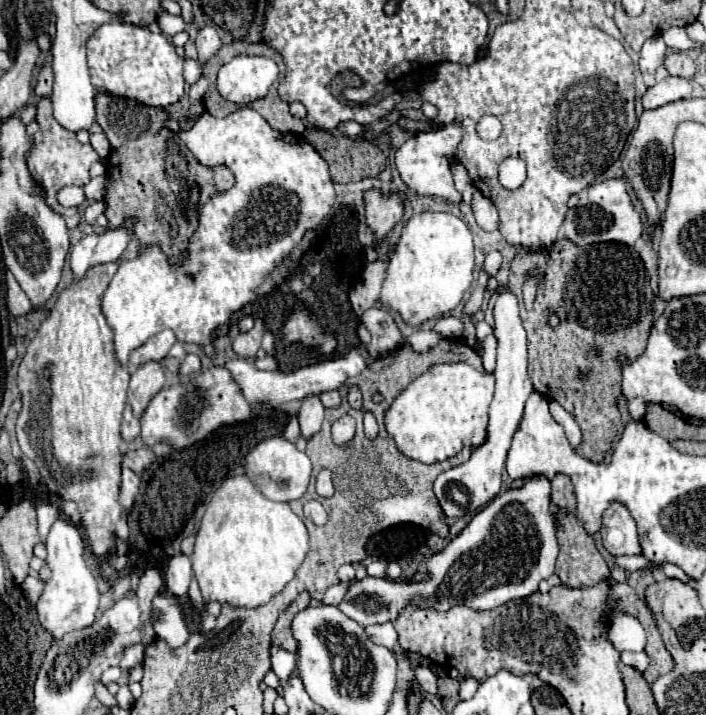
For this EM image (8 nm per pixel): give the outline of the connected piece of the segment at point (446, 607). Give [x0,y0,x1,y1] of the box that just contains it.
[338,475,558,627]

